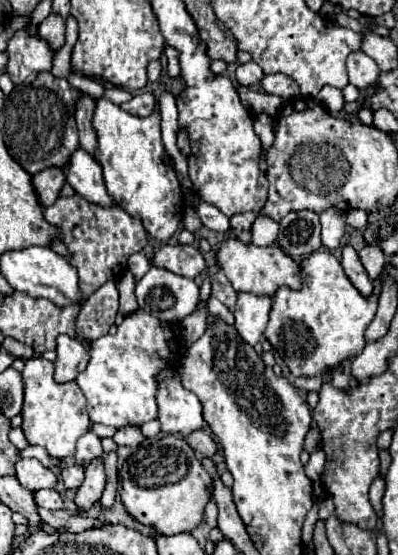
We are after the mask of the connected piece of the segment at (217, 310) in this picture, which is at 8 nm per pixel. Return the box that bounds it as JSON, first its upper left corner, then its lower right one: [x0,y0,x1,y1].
[208,298,234,324]

